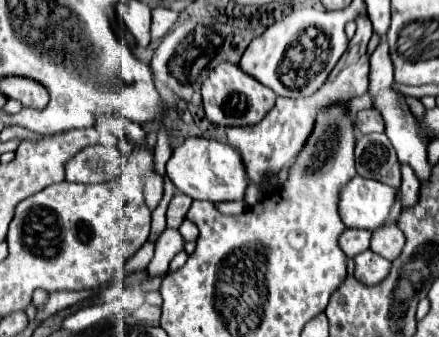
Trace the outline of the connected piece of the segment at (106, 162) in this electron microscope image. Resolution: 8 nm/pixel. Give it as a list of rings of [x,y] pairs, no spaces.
[[[88,146],[74,156],[66,164],[66,180],[68,182],[108,182],[116,178],[122,170],[122,156],[118,148],[104,146]]]

